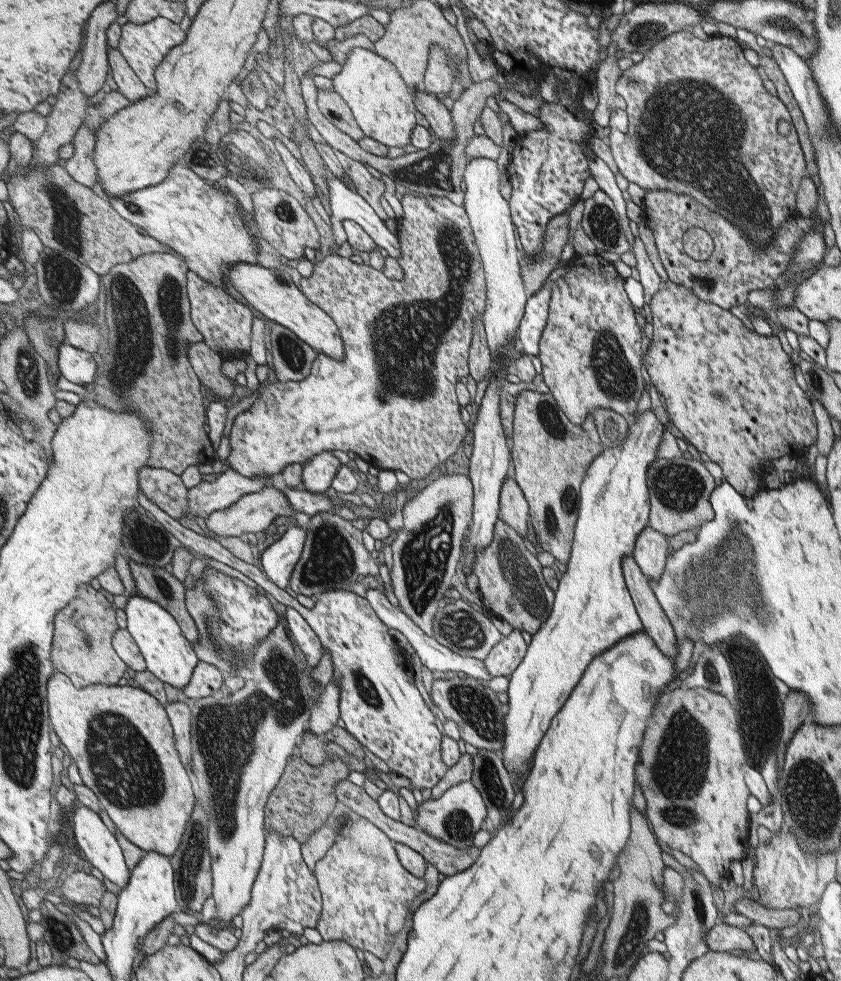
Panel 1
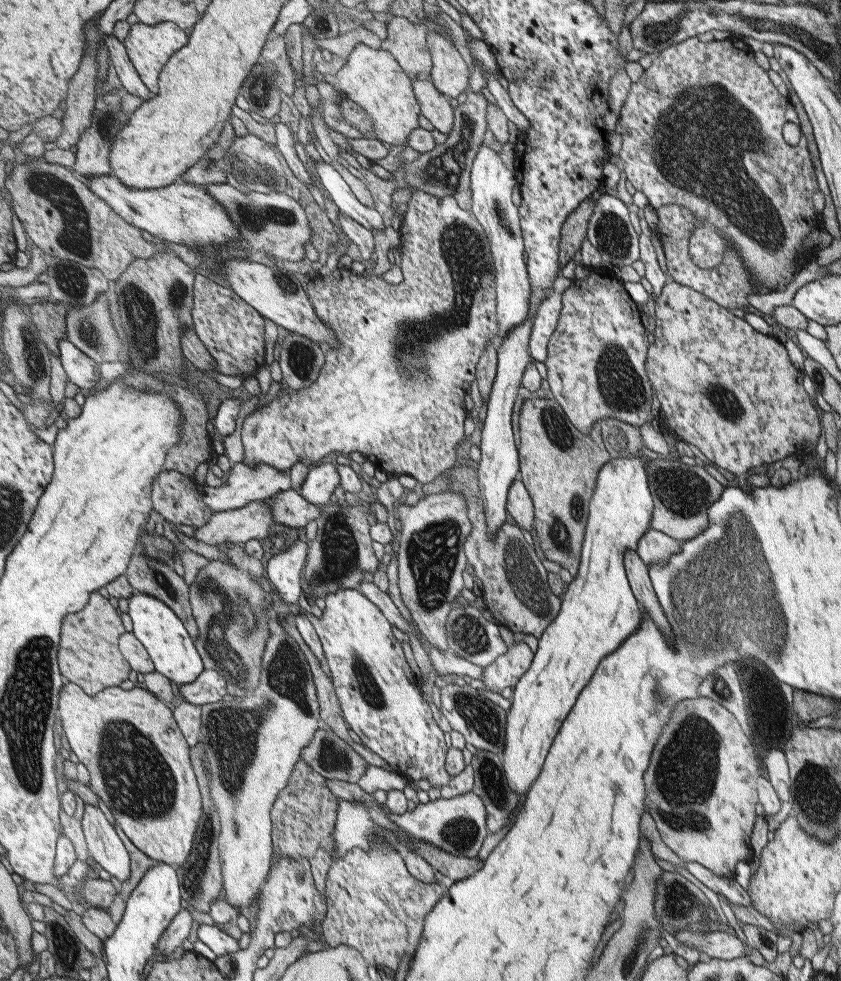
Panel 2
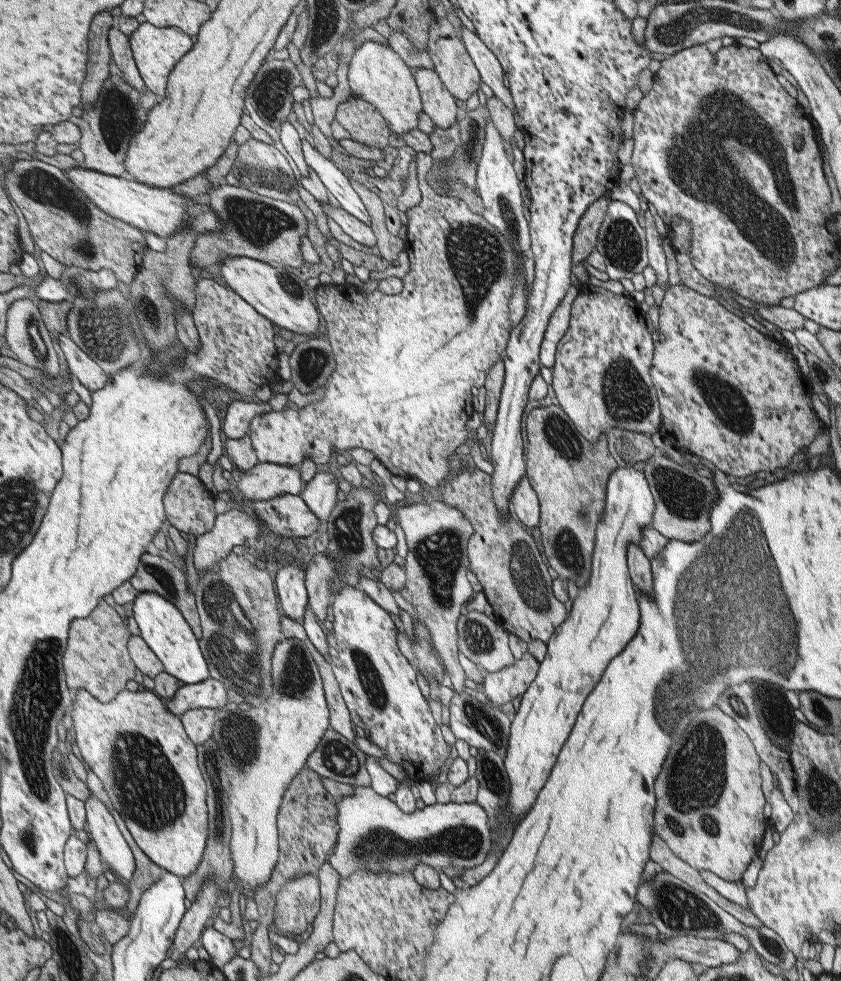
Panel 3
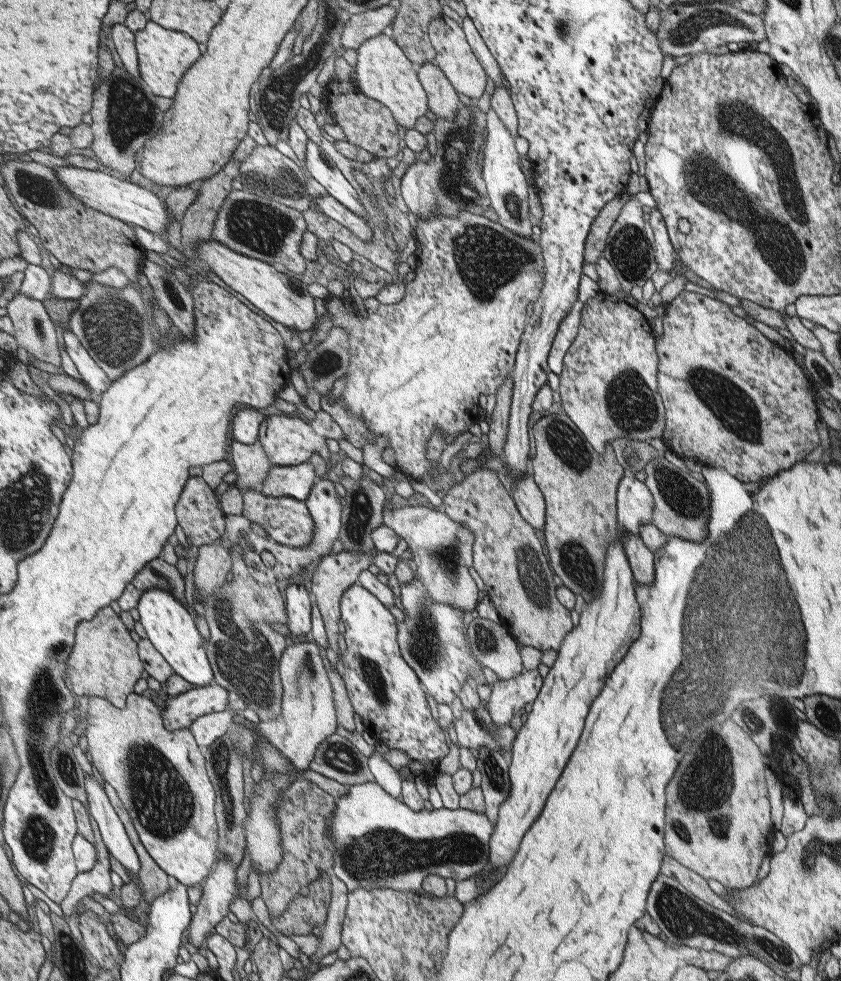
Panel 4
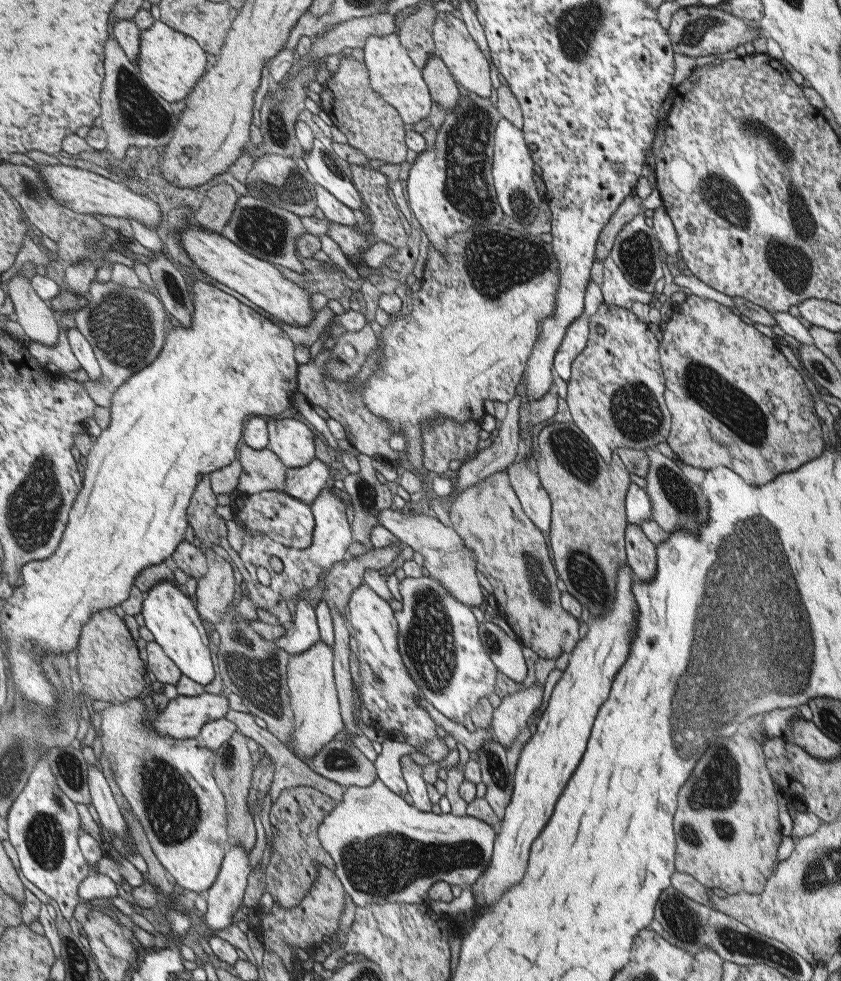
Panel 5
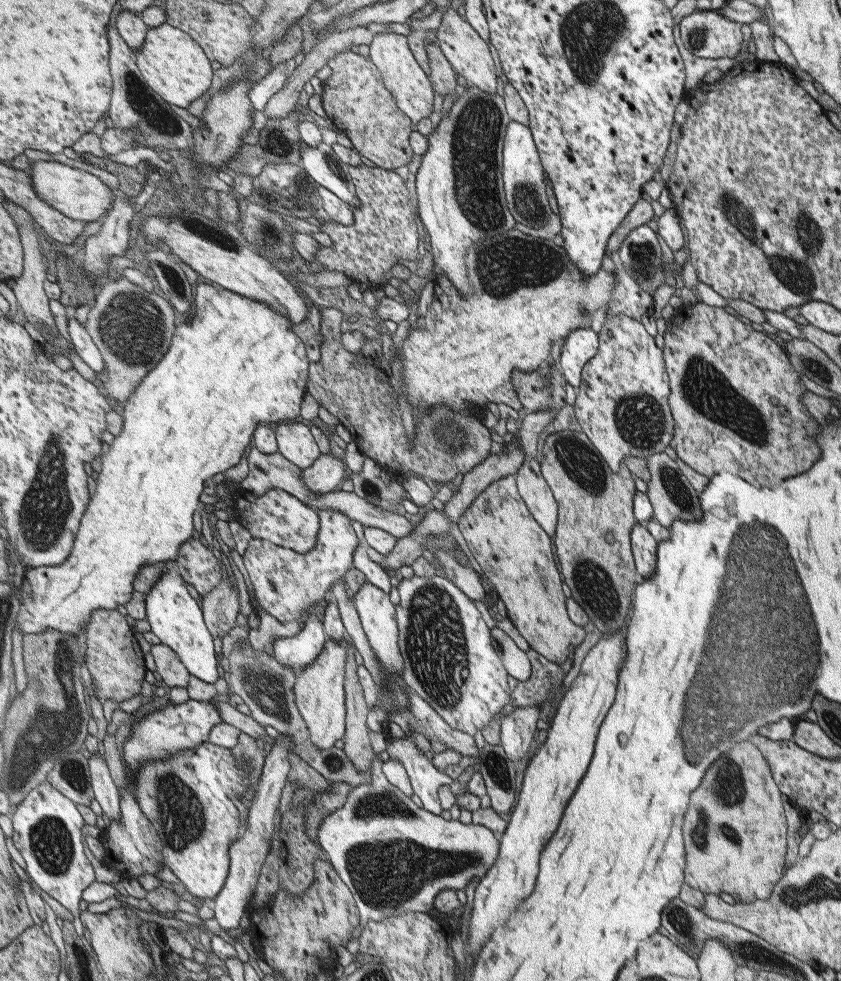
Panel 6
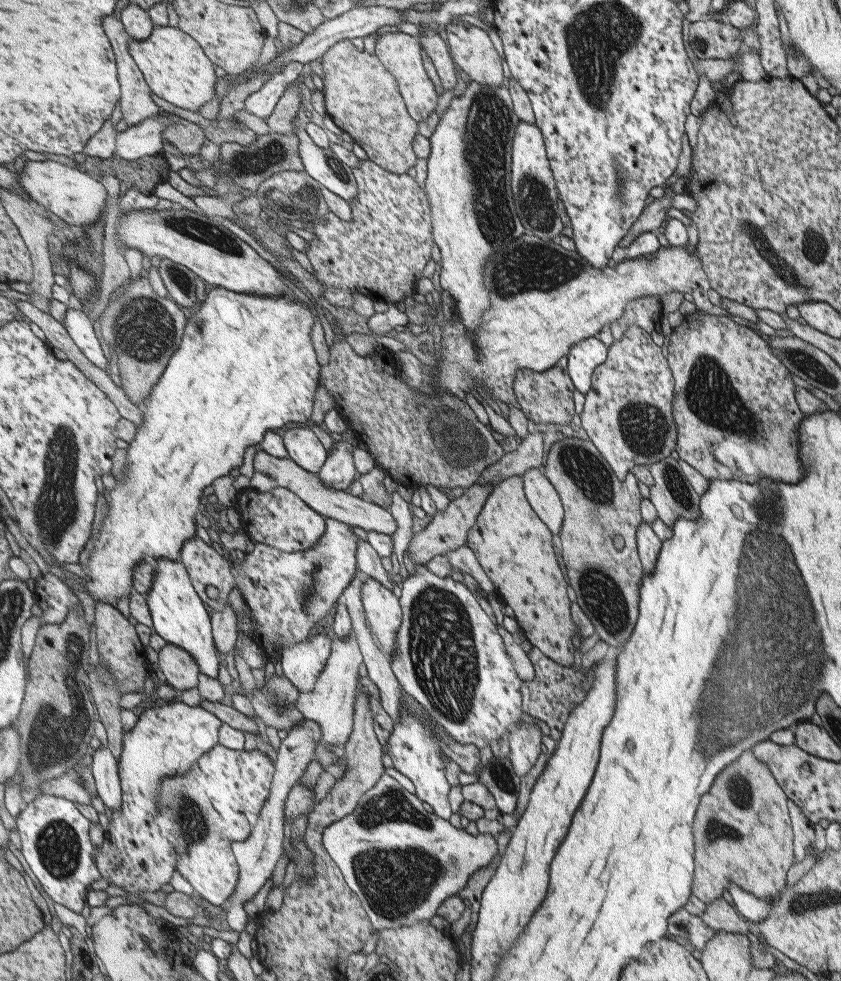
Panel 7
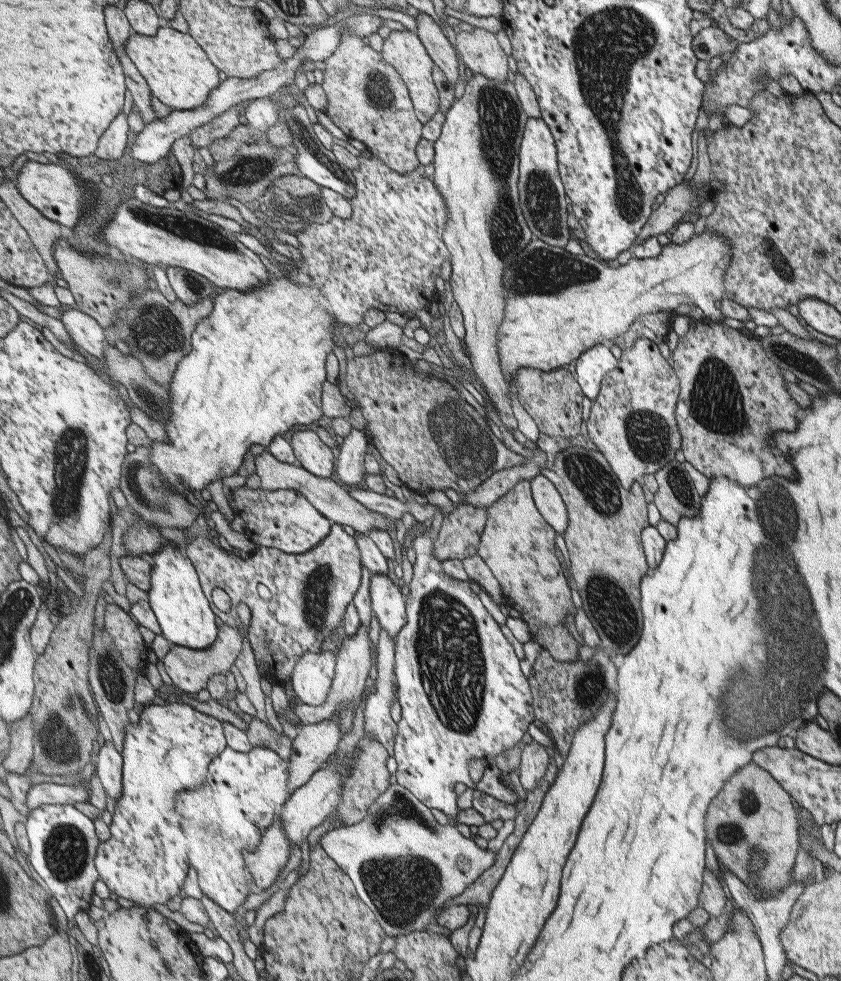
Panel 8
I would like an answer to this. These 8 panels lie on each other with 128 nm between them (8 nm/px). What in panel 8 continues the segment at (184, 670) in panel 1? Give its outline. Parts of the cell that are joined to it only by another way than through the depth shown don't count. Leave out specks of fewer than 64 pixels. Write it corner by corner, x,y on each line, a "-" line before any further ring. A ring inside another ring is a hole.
170,545
153,556
156,566
153,568
153,587
149,600
160,620
165,638
175,645
204,651
216,643
221,632
218,628
221,627
218,626
217,612
212,610
195,563
187,553
178,545

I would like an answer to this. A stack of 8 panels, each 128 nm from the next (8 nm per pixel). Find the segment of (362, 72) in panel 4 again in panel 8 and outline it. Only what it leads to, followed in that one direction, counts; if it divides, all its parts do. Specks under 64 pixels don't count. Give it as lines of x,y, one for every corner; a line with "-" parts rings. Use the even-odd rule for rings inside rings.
392,31
390,36
384,40
382,57
400,73
402,81
408,86
409,96
412,98
416,115
427,123
432,118
432,114
438,110
438,90
434,86
432,77
432,68
435,65
428,54
428,50
424,50
422,44
420,37
414,31

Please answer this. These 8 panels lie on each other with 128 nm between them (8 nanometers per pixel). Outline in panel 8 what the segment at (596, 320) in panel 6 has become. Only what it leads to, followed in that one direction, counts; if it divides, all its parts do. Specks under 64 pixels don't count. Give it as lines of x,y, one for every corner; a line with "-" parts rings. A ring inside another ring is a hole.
600,343
590,347
576,359
571,368
585,396
591,400
598,397
602,377
618,365
621,355
622,349
617,344
609,349

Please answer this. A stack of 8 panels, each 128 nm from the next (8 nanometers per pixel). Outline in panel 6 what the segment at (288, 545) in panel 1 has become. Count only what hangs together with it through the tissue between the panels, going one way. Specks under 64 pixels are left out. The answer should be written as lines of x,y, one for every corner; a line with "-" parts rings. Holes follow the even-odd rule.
312,613
298,635
280,638
274,643
275,655
282,664
294,667
295,672
304,671
322,655
330,640
325,621

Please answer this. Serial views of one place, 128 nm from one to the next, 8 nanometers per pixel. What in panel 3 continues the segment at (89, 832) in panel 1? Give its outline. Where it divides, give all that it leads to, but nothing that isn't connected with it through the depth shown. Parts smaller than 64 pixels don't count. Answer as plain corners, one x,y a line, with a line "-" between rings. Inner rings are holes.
94,794
87,800
87,808
90,836
94,836
104,861
112,866
116,874
131,881
138,870
138,862
115,815

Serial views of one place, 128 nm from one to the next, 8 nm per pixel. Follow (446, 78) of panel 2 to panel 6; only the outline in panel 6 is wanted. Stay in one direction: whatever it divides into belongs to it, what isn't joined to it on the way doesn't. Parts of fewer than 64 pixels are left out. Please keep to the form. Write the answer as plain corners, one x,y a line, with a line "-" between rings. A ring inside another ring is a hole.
447,10
442,18
442,24
437,32
437,46
441,49
444,57
448,60
454,72
465,78
469,86
473,86
486,92
497,92
496,64
490,54
488,43
476,33
476,30
465,22
456,10

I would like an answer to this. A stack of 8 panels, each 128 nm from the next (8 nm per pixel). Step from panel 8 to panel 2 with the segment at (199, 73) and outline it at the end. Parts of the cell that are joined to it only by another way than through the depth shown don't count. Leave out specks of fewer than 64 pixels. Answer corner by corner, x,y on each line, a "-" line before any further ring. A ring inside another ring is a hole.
162,22
158,25
138,23
135,24
130,35
125,41
131,60
134,62
136,69
144,83
158,95
161,92
161,75
162,71
173,59
176,52
182,51
182,48
191,43
191,32
174,22

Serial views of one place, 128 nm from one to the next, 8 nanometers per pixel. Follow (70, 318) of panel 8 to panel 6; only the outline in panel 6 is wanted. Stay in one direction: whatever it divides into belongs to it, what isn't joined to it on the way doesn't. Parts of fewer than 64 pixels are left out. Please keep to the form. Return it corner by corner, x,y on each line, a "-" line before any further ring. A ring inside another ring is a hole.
77,319
69,322
70,334
72,335
73,344
80,353
80,356
96,370
104,372
107,370
107,362
104,354
86,325
80,324

